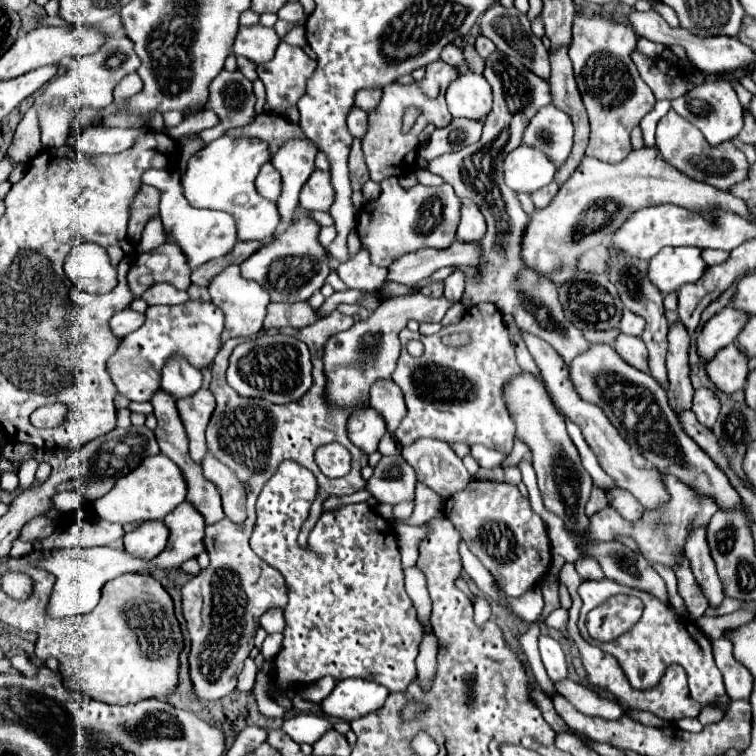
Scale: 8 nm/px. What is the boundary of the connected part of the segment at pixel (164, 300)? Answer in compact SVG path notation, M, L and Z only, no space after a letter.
M161 282L161 284L153 284L147 292L143 292L141 296L147 304L183 304L189 300L187 292L181 292L177 288L173 288L171 284L167 282Z

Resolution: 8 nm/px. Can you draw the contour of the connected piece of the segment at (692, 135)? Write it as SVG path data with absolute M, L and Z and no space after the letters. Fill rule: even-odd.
M673 108L657 124L657 146L669 164L673 164L687 176L693 176L701 182L709 182L721 190L729 190L729 188L741 184L741 180L745 180L749 176L751 166L749 166L745 154L733 142L709 146L707 140L701 136L699 128L695 128L691 122L687 122L683 116L679 116Z

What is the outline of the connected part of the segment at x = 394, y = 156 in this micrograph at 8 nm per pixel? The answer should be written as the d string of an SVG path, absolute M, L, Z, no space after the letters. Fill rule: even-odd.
M443 60L429 64L427 74L421 82L413 84L389 84L389 88L383 88L383 96L373 112L369 112L367 118L367 132L362 139L362 150L365 163L369 170L370 179L373 182L381 182L391 176L401 176L409 166L415 166L417 158L417 146L419 146L419 134L429 122L435 122L435 126L445 126L453 118L445 104L445 88L449 86L449 80L457 76L455 68L449 68ZM409 106L415 106L421 110L417 122L409 132L403 132L403 114Z

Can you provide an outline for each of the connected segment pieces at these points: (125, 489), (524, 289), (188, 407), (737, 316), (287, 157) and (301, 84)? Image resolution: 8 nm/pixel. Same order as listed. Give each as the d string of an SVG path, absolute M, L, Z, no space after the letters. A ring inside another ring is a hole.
M165 454L145 458L133 472L121 476L115 486L99 500L93 502L93 510L101 520L117 524L141 524L147 520L163 520L177 504L185 500L187 486L179 466Z
M497 50L485 60L483 76L493 88L493 108L485 118L481 140L459 152L443 154L431 160L427 166L429 172L439 174L445 182L449 182L459 198L473 200L487 220L487 234L481 238L485 262L479 270L483 272L483 276L477 284L467 280L463 304L497 304L501 312L515 316L515 322L523 332L529 332L549 342L563 356L563 360L571 364L573 358L581 352L587 352L591 344L583 338L583 332L565 318L563 308L557 300L557 288L553 288L553 284L549 284L549 280L545 280L543 276L521 266L519 240L525 224L529 222L529 216L517 202L515 192L505 186L501 168L503 158L521 144L521 132L525 130L525 124L529 124L533 114L537 114L537 108L551 104L551 88L545 80L533 76L533 72L515 70L513 64L507 64L503 60L503 54Z
M199 388L195 394L177 400L177 410L189 438L189 454L197 464L201 464L207 454L205 428L215 410L215 396L209 388Z
M723 308L719 314L715 314L701 330L701 334L697 336L697 354L705 360L711 362L713 356L733 344L733 340L737 338L737 334L741 332L741 328L745 326L747 316L745 312L737 312L733 308Z
M289 140L271 160L283 182L281 196L277 198L277 210L283 224L293 222L293 214L299 206L299 192L315 170L315 154L317 146L311 140Z
M281 42L277 46L275 58L257 66L257 74L259 74L259 78L261 78L261 82L265 84L265 90L267 90L265 112L283 114L287 110L287 106L295 104L305 94L307 80L313 76L315 68L317 68L317 62L313 58L309 58L299 46L291 46L287 42Z

